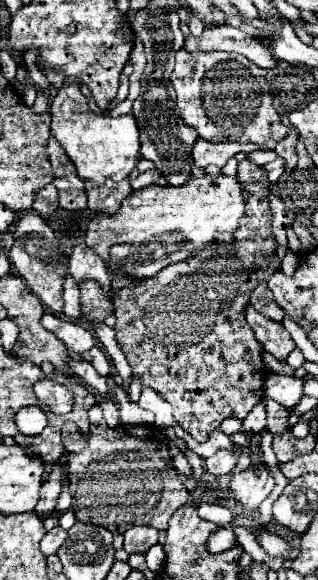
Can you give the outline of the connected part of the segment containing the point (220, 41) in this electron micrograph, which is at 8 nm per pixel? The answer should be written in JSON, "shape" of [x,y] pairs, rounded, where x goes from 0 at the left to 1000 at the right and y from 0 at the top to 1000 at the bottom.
{"shape":[[[692,43],[692,50],[642,50],[635,64],[585,64],[579,84],[591,84],[597,91],[736,88],[767,95],[774,102],[792,102],[811,116],[830,119],[855,119],[874,112],[874,102],[855,95],[849,84],[836,84],[836,78],[811,78],[811,67],[723,43]]]}

